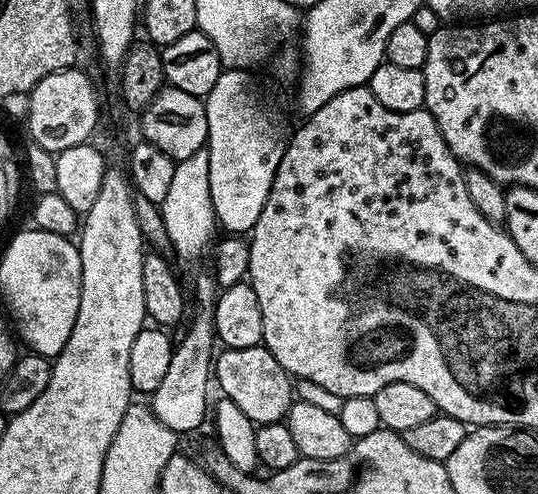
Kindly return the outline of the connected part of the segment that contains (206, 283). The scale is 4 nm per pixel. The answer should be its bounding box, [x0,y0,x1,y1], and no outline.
[150,272,218,435]

